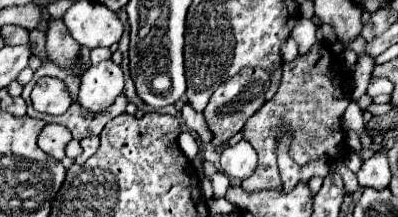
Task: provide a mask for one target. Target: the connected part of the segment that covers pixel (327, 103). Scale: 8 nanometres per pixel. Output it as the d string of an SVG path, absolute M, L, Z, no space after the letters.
M318 42L310 54L298 56L294 62L284 64L284 76L282 84L276 92L276 96L266 102L242 128L244 140L248 140L256 154L258 154L258 166L250 178L242 180L242 188L246 192L258 192L258 190L282 190L278 166L276 166L276 146L282 132L290 130L292 140L288 154L294 158L296 164L304 166L310 160L318 160L320 156L326 158L338 158L348 154L344 130L342 130L342 114L348 108L348 98L334 98L334 86L330 76L326 74L332 68L332 52L326 44Z

